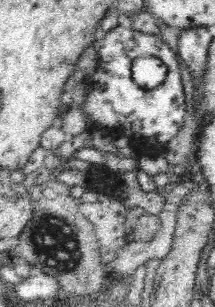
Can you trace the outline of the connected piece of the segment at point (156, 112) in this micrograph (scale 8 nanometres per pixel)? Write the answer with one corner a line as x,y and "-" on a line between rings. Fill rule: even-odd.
119,25
102,35
98,34
93,44
99,54
99,61
97,69
89,76
86,99
82,104
85,121
114,138
130,138
133,148
146,159
161,159
168,142
184,126
184,116
188,112
182,84
182,66
176,52
164,42
162,35
144,34
-
137,56
155,56
164,61
167,74
163,84
153,90
142,89
136,84
132,63

